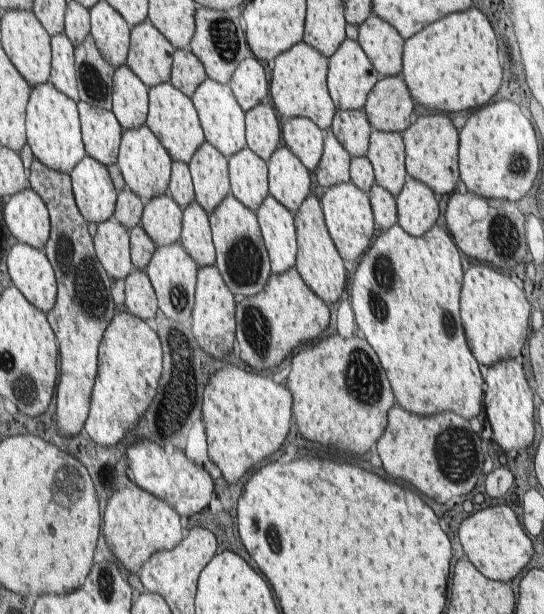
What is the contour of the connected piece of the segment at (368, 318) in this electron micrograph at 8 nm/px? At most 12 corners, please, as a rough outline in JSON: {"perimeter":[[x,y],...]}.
{"perimeter":[[395,224],[357,262],[357,331],[399,405],[481,412],[459,316],[463,268],[437,224]]}

